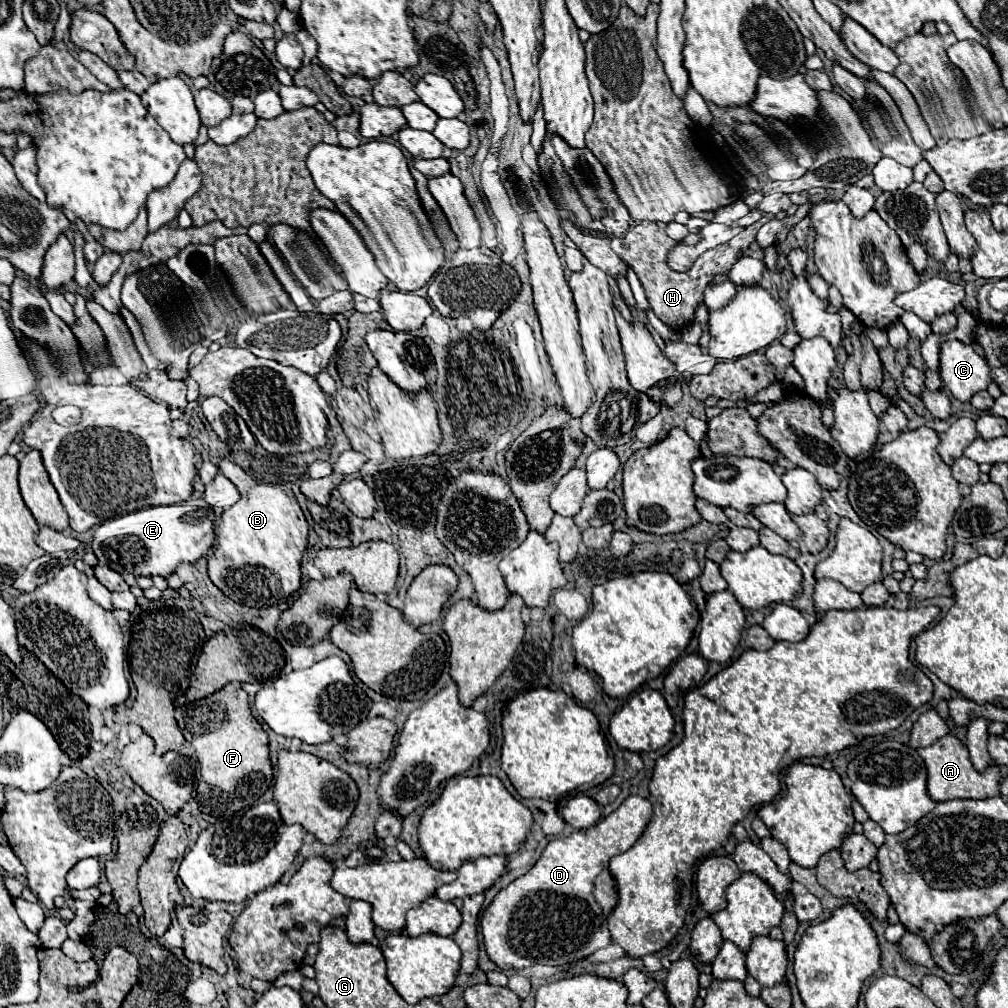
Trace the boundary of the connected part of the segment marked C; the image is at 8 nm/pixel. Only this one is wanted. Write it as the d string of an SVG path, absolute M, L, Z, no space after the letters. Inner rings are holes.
M945 340L939 362L941 380L961 402L969 402L975 392L985 390L991 382L991 370L985 358L961 340Z

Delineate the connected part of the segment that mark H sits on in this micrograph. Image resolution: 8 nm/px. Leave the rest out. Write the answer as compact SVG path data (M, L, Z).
M761 216L759 222L747 226L745 230L741 230L737 236L733 236L727 244L721 244L713 250L703 252L687 272L675 272L669 268L667 264L667 254L671 252L676 242L667 236L663 228L660 228L655 222L641 222L633 228L627 230L627 234L623 238L613 238L611 240L611 248L619 254L619 258L623 262L627 262L637 278L643 284L643 290L647 294L647 300L651 304L651 310L657 314L657 318L661 322L665 322L667 326L671 326L673 330L687 326L693 320L695 308L699 302L703 302L703 290L707 288L707 284L715 278L715 276L727 276L731 266L747 252L747 248L751 246L751 242L755 242L757 230L769 220L769 216Z

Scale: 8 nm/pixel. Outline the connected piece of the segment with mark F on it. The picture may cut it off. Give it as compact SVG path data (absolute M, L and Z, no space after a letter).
M231 682L219 692L183 704L175 712L185 740L195 748L201 766L201 782L197 786L199 810L209 816L229 818L235 812L253 806L271 786L273 768L269 762L269 740L261 724L249 710L247 692Z

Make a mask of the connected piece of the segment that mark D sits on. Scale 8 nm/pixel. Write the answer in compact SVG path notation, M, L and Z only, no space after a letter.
M629 796L615 812L611 812L607 818L599 820L595 826L587 830L573 832L567 838L557 838L551 840L541 858L535 862L535 866L513 880L507 888L503 888L489 908L483 912L481 918L481 934L483 934L483 944L489 954L489 958L505 970L505 966L523 970L535 964L567 964L581 960L599 948L605 948L611 944L611 934L605 924L605 918L615 910L619 904L619 892L617 892L617 880L609 870L609 860L617 854L623 854L629 850L637 838L643 834L645 826L649 824L653 814L651 802L641 798L641 796Z

